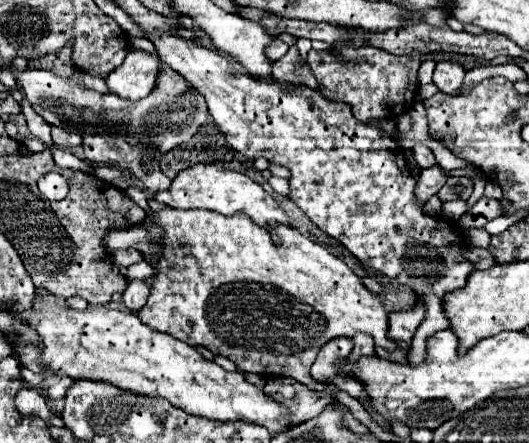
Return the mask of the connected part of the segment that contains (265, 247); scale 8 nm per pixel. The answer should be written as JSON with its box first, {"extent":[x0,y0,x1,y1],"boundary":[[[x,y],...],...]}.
{"extent":[139,208,397,390],"boundary":[[[163,208],[163,210],[155,212],[155,220],[165,230],[163,256],[155,264],[155,268],[159,272],[155,276],[147,278],[147,282],[151,284],[151,294],[149,294],[147,304],[139,310],[139,318],[145,320],[145,324],[151,326],[153,330],[171,334],[171,336],[175,336],[177,340],[181,340],[181,342],[185,342],[189,346],[197,346],[199,344],[199,346],[209,348],[213,354],[227,356],[243,372],[253,372],[253,374],[265,376],[265,378],[267,376],[289,376],[289,378],[293,378],[293,380],[309,386],[311,390],[325,390],[327,388],[327,385],[321,385],[309,376],[309,368],[311,368],[317,352],[323,348],[323,344],[327,344],[333,338],[353,338],[355,334],[363,332],[363,334],[373,336],[375,344],[381,346],[381,348],[385,348],[385,350],[397,348],[397,340],[391,340],[387,336],[387,332],[389,332],[389,312],[387,312],[381,296],[379,294],[373,294],[371,290],[367,290],[363,286],[361,278],[357,274],[353,274],[353,270],[343,260],[339,260],[327,248],[315,244],[315,242],[312,242],[293,227],[282,224],[282,231],[279,231],[281,246],[275,246],[268,229],[261,228],[259,224],[253,224],[253,220],[249,220],[249,216],[243,216],[243,214],[223,216],[219,212],[209,212],[209,210],[173,210],[173,208]]]}

